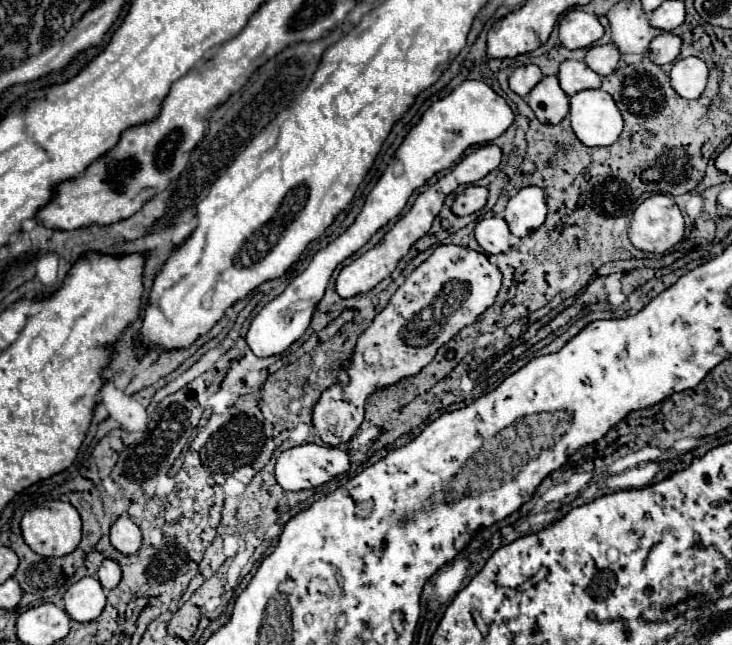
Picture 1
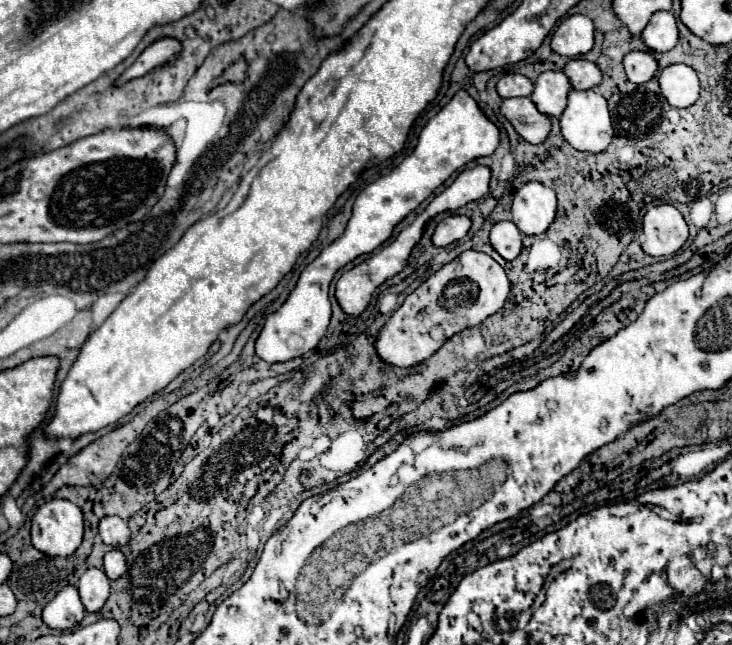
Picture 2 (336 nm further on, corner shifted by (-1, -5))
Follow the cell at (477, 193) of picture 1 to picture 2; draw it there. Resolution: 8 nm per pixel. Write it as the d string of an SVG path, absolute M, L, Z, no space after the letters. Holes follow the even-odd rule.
M448 216L436 226L436 232L432 236L432 244L438 248L448 246L448 244L464 238L468 234L468 230L470 230L468 216Z

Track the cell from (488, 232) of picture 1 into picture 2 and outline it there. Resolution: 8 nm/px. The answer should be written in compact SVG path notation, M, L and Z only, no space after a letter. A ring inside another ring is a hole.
M498 222L492 226L490 244L504 260L514 260L522 252L522 234L514 222Z

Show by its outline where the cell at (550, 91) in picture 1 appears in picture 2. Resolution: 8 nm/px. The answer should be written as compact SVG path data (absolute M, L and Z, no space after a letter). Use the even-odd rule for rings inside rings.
M506 98L500 104L502 116L530 144L542 144L550 132L550 118L540 114L530 98Z

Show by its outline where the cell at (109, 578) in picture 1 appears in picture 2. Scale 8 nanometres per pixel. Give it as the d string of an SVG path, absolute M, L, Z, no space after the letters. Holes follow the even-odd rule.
M110 550L106 556L104 556L104 572L110 580L116 580L120 578L124 572L126 572L126 558L120 550Z

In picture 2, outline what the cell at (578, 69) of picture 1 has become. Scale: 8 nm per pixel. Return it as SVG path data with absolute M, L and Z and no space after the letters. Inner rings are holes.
M542 72L534 82L534 92L530 100L536 104L536 108L546 116L560 116L566 108L566 98L572 86L568 84L568 78L564 72Z

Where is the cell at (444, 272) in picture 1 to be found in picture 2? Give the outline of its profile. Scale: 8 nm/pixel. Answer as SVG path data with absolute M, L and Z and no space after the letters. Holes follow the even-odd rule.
M466 250L406 296L402 306L378 334L378 356L392 366L416 366L430 358L454 334L478 326L484 318L498 312L504 306L508 292L510 280L504 268L484 252Z

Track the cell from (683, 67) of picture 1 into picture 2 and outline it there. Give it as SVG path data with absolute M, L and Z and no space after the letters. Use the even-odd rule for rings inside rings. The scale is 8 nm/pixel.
M672 64L658 76L660 92L674 108L688 108L698 100L700 82L694 68L686 64Z

